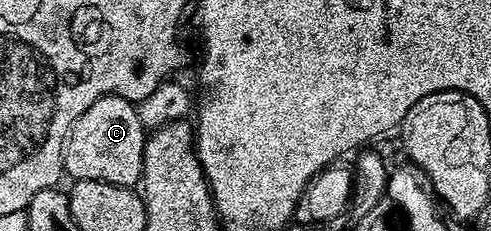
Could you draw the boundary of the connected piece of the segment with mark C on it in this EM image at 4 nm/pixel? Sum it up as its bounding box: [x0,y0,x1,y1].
[62,93,148,187]

